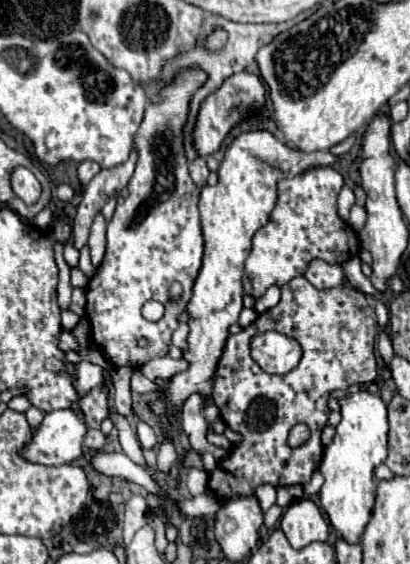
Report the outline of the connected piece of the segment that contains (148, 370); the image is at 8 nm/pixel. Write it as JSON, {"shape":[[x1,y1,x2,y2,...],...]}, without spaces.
{"shape":[[168,356,164,358,154,358,150,362,146,362,140,372,146,374,148,380,156,380,156,378,162,378,162,380,170,380,174,374,186,370,190,366,190,362,186,362,186,358,178,358,178,360,172,360]]}

